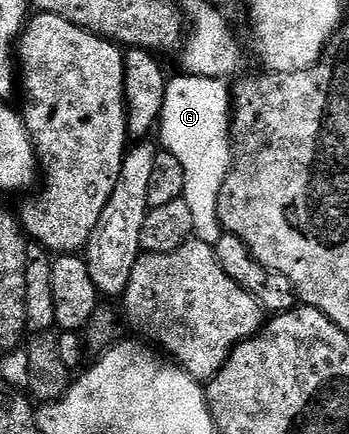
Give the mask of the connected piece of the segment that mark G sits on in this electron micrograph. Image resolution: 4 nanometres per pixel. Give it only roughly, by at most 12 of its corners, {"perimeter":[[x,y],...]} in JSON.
{"perimeter":[[173,77],[158,135],[215,247],[233,159],[230,86]]}

